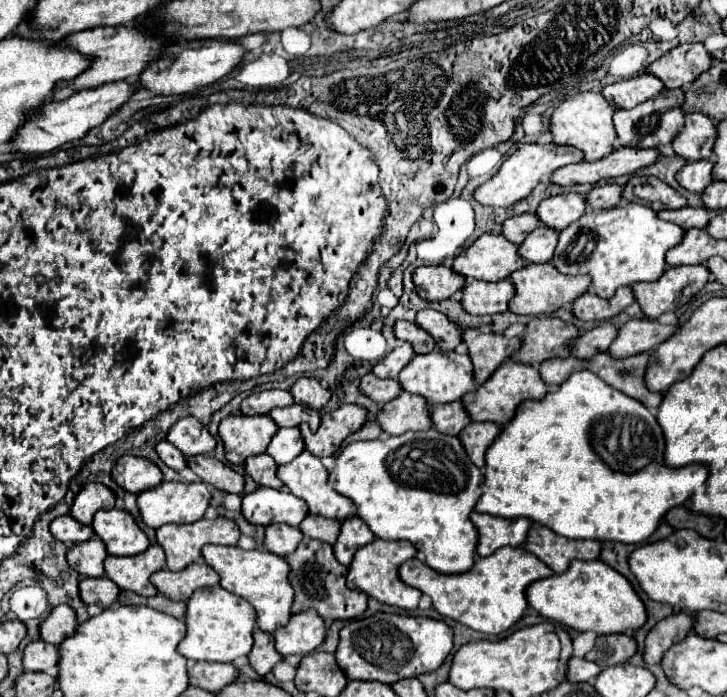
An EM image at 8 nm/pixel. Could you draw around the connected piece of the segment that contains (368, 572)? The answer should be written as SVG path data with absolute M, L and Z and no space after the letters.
M375 539L367 545L363 545L355 557L353 563L349 565L349 575L347 575L347 587L359 593L365 593L367 597L377 599L379 603L385 605L393 605L405 611L415 611L421 593L413 587L403 585L403 581L397 575L397 569L401 563L405 563L407 559L415 557L417 551L415 547L411 547L411 543L407 541L383 541L383 539Z

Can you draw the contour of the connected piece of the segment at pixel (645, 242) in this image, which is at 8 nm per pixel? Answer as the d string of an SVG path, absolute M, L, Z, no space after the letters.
M619 203L611 209L587 211L579 221L563 229L551 263L563 275L589 275L591 291L601 299L609 299L617 287L659 279L667 267L665 253L683 239L683 233L679 225L661 221L651 207Z

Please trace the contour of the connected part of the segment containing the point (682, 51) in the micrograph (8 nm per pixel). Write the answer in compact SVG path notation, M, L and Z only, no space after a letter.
M701 43L677 45L667 55L647 65L645 73L655 75L663 81L665 89L679 89L693 83L699 73L711 67L711 55Z

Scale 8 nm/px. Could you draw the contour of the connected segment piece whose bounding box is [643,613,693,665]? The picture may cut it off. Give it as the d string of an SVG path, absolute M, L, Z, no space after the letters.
M679 613L679 615L669 615L667 619L659 621L647 635L645 639L645 649L643 649L643 661L647 665L653 665L653 663L659 663L663 653L683 641L691 629L693 629L693 617L691 615L685 615L685 613Z

